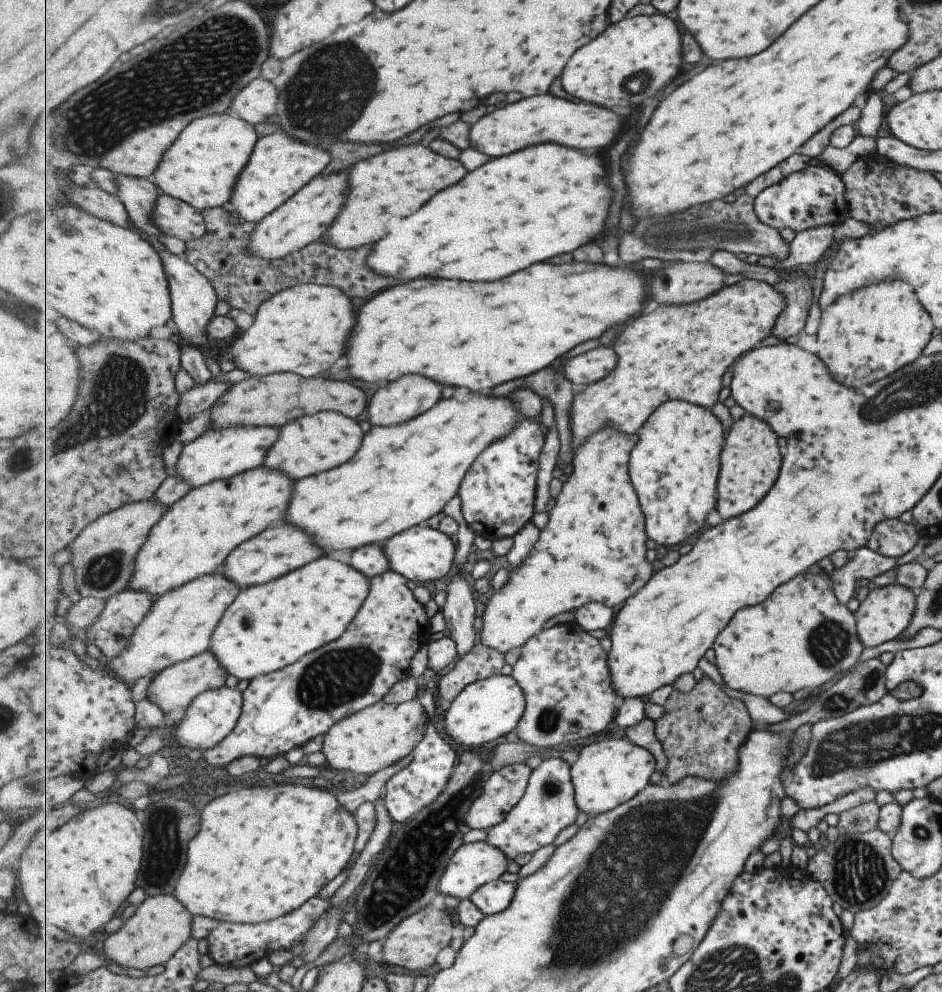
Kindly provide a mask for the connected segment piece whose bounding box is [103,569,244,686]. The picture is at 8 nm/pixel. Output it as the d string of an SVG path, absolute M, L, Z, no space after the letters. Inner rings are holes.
M221 569L214 574L195 578L179 588L156 599L151 612L135 630L131 644L119 658L104 658L103 663L111 668L127 685L132 686L145 676L153 676L170 666L199 656L211 648L211 643L223 615L244 588L231 582Z

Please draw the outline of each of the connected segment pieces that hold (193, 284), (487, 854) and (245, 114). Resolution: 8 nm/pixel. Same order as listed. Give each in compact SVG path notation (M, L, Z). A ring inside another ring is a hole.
M169 249L160 254L163 264L165 264L165 270L167 270L167 278L170 279L170 291L174 304L172 326L186 344L197 346L197 348L206 344L209 348L208 341L211 338L207 334L207 328L209 328L211 320L216 317L215 306L219 304L218 291L215 290L210 279L184 257L173 254Z
M487 841L465 843L451 858L451 864L446 866L445 876L439 884L441 898L443 896L455 896L460 899L470 899L481 886L488 882L499 880L507 872L507 854L499 850L497 846Z
M259 78L237 94L230 112L252 125L265 122L265 120L270 121L271 116L277 114L281 97L277 86L272 81Z

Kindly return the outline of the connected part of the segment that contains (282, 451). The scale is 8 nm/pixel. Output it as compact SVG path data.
M337 411L305 415L281 427L277 444L269 450L265 465L285 472L295 481L337 468L353 458L363 444L363 428L356 419Z

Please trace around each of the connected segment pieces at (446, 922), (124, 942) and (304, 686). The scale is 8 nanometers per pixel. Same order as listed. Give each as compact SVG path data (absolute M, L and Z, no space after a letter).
M439 903L428 905L406 918L383 941L383 961L393 966L403 966L411 972L427 970L436 962L437 954L453 940L453 920Z
M159 894L157 896L147 896L145 900L137 906L132 917L129 917L122 927L111 933L104 940L104 953L115 964L123 968L135 968L135 970L149 970L153 966L166 965L178 953L193 936L194 915L187 906L184 906L175 894Z
M393 570L375 577L371 581L370 593L363 608L339 640L306 654L295 664L250 681L244 690L243 712L238 725L215 748L205 750L202 764L207 768L227 767L234 760L247 755L268 758L287 754L293 748L305 746L311 738L327 734L337 722L383 701L395 684L409 678L413 656L429 642L432 633L425 606L413 594L407 579Z

